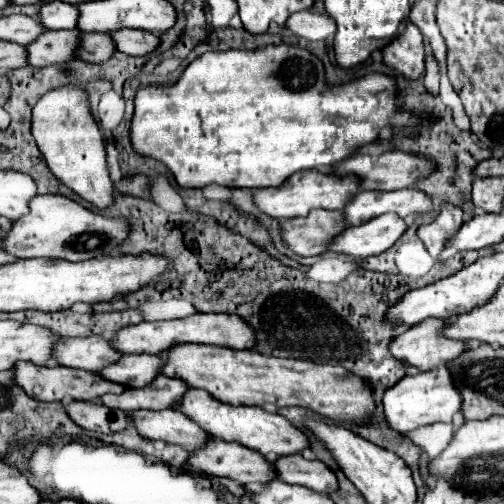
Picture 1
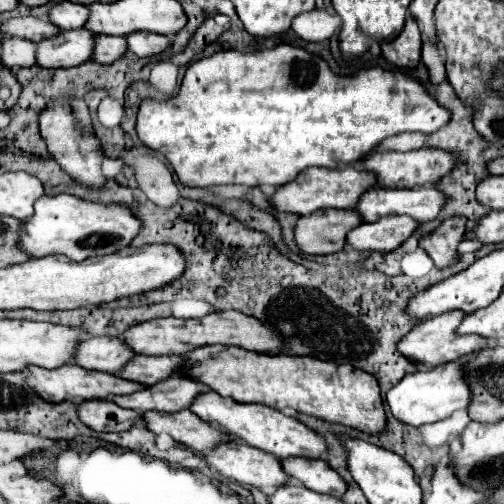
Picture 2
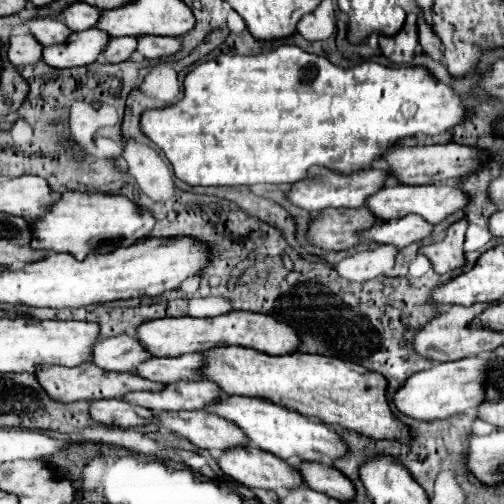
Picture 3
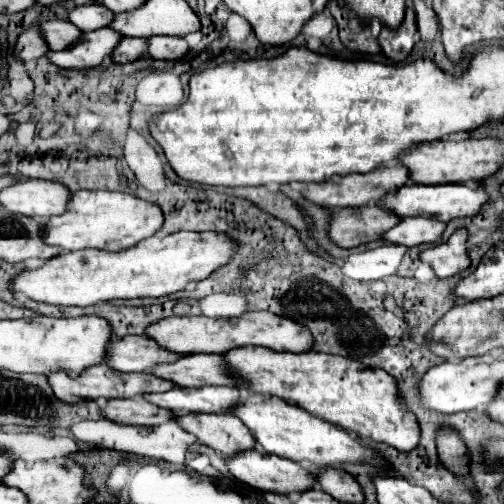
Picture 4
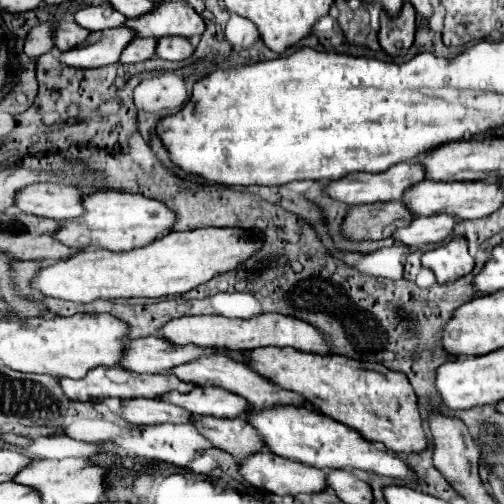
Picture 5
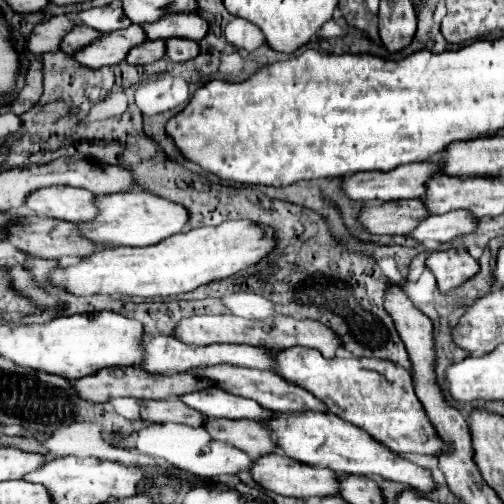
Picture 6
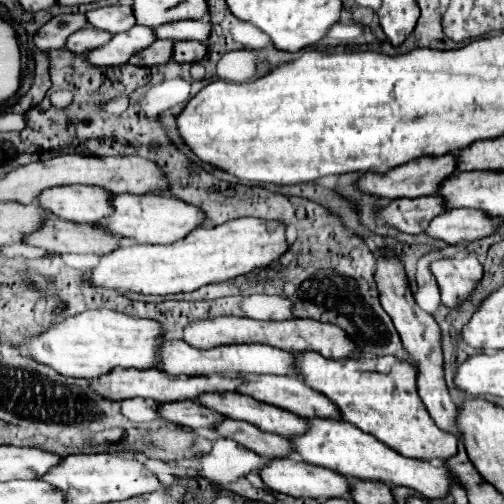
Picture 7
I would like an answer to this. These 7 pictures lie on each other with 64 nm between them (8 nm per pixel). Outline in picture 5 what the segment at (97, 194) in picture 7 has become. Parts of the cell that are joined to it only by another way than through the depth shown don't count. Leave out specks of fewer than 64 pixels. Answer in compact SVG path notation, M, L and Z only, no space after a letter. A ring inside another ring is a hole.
M42 182L22 188L14 196L14 206L20 208L24 214L34 214L62 222L84 214L80 196L82 192L76 186Z

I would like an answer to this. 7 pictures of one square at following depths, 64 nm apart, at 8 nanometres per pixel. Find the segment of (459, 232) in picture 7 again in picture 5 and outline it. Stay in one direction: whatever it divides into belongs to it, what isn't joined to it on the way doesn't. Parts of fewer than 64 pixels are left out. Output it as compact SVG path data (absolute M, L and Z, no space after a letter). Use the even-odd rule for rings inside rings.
M436 214L436 216L428 216L428 218L416 218L412 220L408 226L398 228L392 238L410 246L410 248L418 248L422 244L436 244L442 242L454 228L454 224L458 222L456 216L450 214Z

